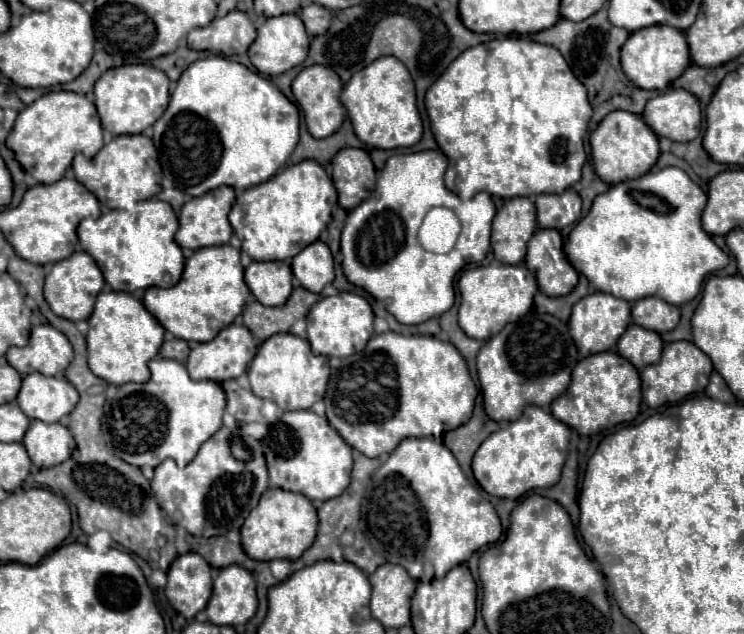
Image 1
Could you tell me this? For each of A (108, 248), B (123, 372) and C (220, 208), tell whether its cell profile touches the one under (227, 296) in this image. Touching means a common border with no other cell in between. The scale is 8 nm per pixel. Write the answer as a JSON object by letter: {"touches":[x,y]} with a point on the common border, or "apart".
{"A":{"touches":[171,285]},"B":{"touches":[153,316]},"C":{"touches":[209,245]}}

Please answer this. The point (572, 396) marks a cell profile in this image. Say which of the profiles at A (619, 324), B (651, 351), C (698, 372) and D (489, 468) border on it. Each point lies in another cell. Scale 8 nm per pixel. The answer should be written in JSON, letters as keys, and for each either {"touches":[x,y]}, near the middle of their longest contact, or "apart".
{"A":{"touches":[598,352]},"B":{"touches":[626,359]},"C":{"touches":[641,386]},"D":{"touches":[560,420]}}

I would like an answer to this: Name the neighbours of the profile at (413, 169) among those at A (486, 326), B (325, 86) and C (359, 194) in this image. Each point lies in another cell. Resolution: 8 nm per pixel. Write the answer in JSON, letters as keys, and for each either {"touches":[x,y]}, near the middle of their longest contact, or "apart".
{"A":{"touches":[461,271]},"B":"apart","C":{"touches":[369,195]}}

